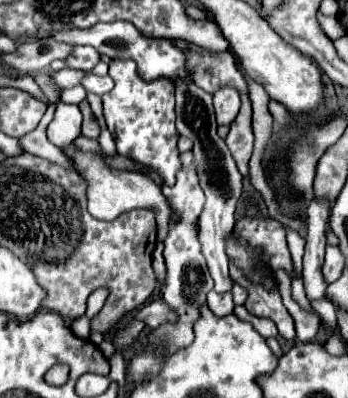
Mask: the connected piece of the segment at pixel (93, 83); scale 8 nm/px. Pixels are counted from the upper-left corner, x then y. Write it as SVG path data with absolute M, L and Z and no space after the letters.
M86 75L82 79L82 85L86 91L90 93L96 93L96 95L104 95L104 93L110 93L112 87L114 87L114 81L110 79L110 75L106 77L98 77L98 75Z

